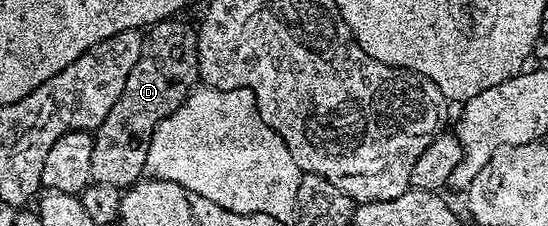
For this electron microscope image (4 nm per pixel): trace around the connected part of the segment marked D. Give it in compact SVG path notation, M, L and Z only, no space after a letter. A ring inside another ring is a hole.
M179 17L168 18L144 34L142 56L138 56L138 64L130 68L122 96L118 96L106 120L94 131L94 153L90 156L92 182L110 184L110 188L123 192L141 181L145 177L146 152L150 152L150 140L158 124L174 113L200 82L197 27L180 21Z

